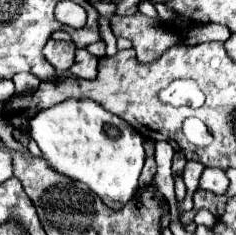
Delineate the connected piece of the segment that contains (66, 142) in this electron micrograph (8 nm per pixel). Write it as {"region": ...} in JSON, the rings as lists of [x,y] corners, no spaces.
{"region":[[[67,99],[41,111],[29,123],[29,135],[37,141],[45,163],[53,171],[85,183],[111,211],[121,209],[123,203],[133,199],[139,187],[145,151],[143,137],[129,123],[111,115],[91,99]]]}

